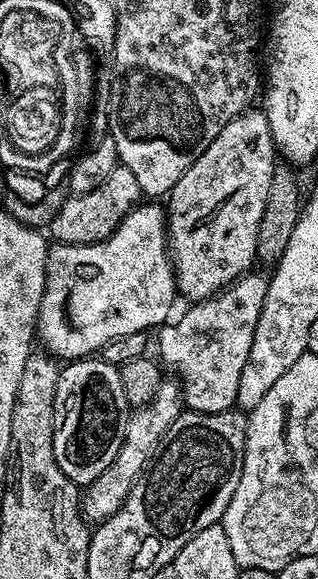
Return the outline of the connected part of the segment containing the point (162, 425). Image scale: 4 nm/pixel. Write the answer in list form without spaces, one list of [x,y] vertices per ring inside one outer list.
[[[161,379],[158,392],[150,403],[143,408],[135,409],[128,417],[126,426],[126,438],[110,466],[94,478],[92,484],[87,485],[82,492],[82,511],[84,519],[93,525],[101,524],[106,518],[110,518],[126,502],[130,490],[136,485],[137,478],[144,473],[145,468],[152,463],[158,449],[164,443],[166,430],[179,418],[182,411],[182,397],[180,386],[175,379]]]

